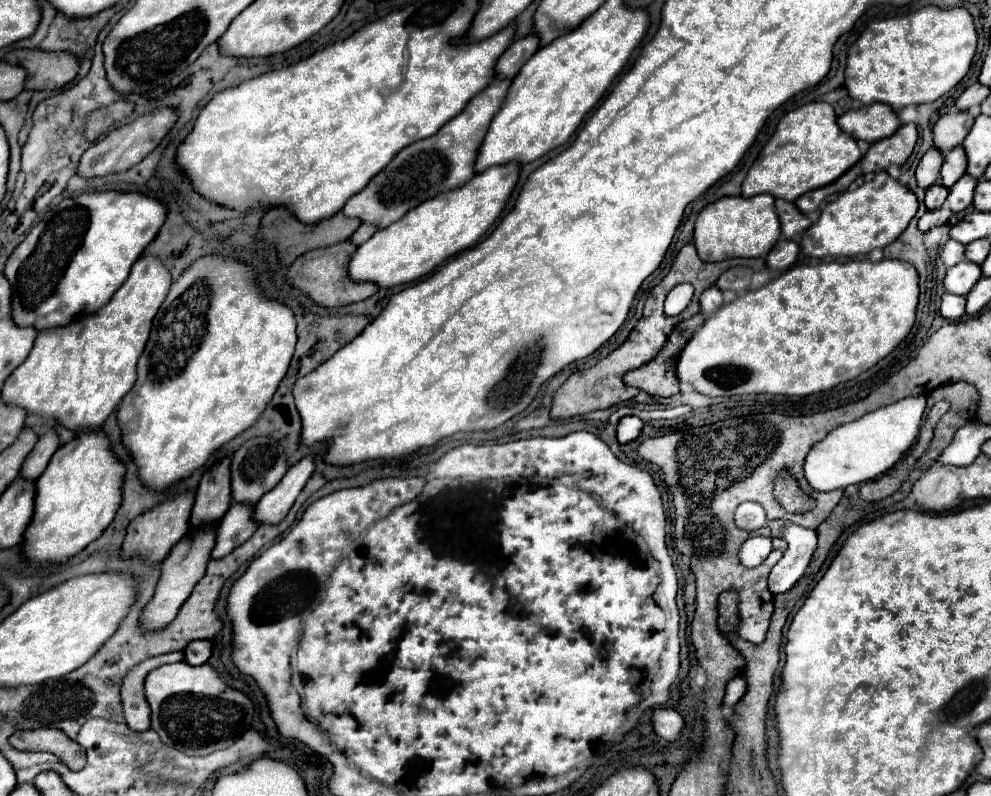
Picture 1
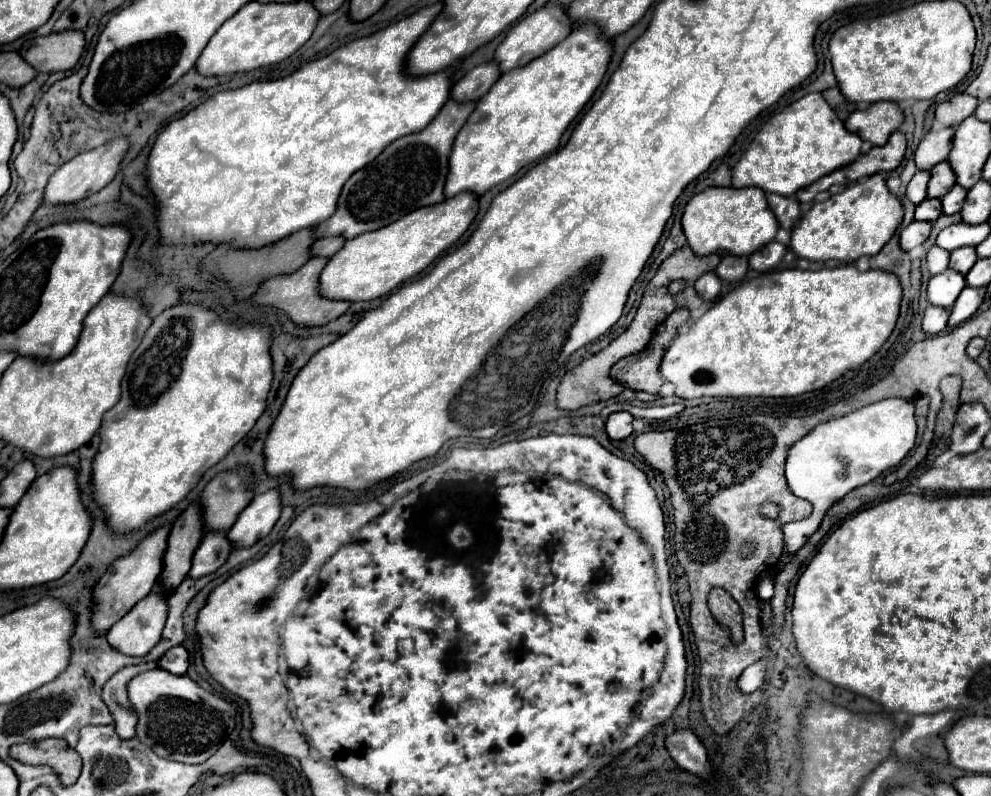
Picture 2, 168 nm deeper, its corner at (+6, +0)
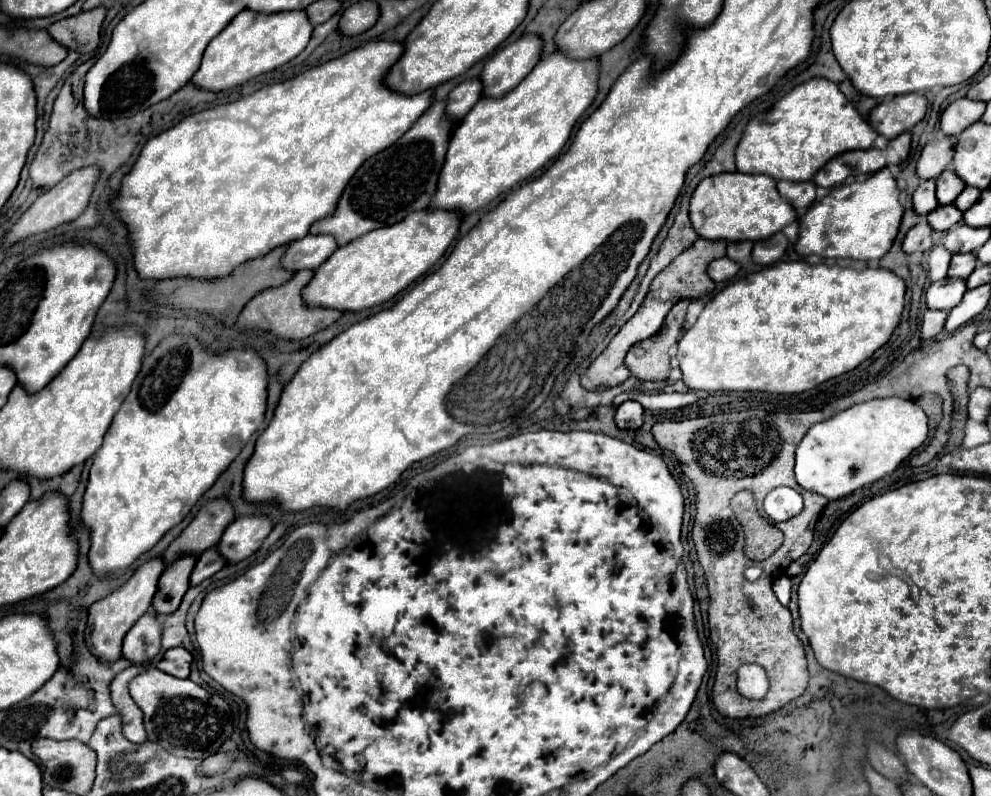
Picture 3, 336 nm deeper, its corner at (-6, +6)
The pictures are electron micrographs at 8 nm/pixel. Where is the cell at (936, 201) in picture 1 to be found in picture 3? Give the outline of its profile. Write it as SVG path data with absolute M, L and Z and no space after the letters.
M949 204L949 206L939 206L931 214L927 214L927 222L935 232L947 232L957 222L961 222L961 216L963 214L953 204Z

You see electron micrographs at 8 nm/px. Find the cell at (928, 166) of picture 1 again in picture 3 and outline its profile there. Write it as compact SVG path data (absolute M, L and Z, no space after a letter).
M935 180L921 182L919 188L913 194L913 210L915 210L915 214L927 216L937 206L939 206L939 202L935 198Z

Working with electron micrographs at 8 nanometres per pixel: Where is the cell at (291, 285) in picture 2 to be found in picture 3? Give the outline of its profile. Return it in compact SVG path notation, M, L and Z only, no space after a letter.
M301 270L295 272L293 278L289 282L285 282L279 288L267 288L263 292L259 292L253 300L247 302L247 306L241 310L239 318L237 318L237 328L245 330L245 328L253 328L253 330L265 330L271 332L283 340L303 340L319 330L325 330L327 326L331 326L341 312L337 310L325 310L325 308L307 308L303 298L301 298L301 288L311 280L313 270Z

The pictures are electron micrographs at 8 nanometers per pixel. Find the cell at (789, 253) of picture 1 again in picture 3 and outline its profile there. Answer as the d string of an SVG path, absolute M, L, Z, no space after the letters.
M777 232L771 238L765 238L765 240L755 242L753 252L751 252L751 258L757 264L763 264L763 266L775 264L783 256L785 248L787 248L787 238L785 238L783 232Z

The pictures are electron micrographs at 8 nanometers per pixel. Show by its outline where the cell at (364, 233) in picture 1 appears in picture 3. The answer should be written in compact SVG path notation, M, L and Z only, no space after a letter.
M307 234L305 238L293 240L293 242L287 244L287 250L285 250L283 258L281 258L281 266L285 270L291 270L291 272L315 270L335 250L337 250L337 242L329 234L323 234L323 236Z

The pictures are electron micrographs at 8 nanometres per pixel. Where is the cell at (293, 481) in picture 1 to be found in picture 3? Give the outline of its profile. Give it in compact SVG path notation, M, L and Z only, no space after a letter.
M267 516L237 518L223 532L223 538L217 544L217 550L227 560L227 564L237 564L249 558L255 550L259 550L261 542L269 536L271 530L273 530L273 524Z

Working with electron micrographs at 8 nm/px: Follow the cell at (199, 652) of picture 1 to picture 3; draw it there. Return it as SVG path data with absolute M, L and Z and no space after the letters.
M171 648L163 654L161 662L157 662L155 666L161 672L167 672L175 678L189 678L189 666L191 666L191 654L185 648Z

